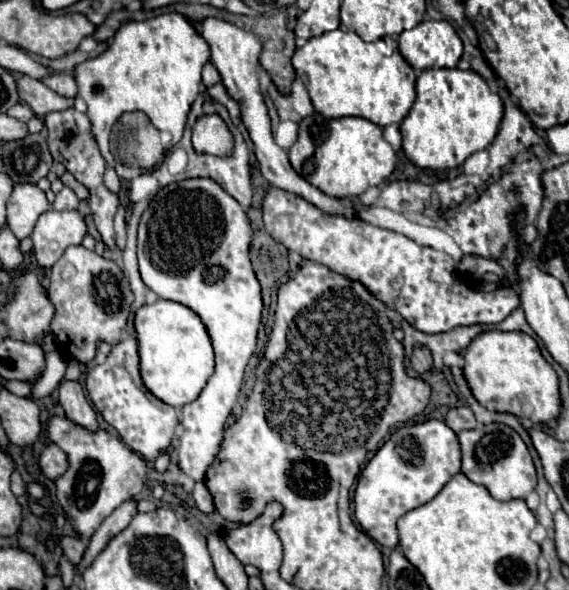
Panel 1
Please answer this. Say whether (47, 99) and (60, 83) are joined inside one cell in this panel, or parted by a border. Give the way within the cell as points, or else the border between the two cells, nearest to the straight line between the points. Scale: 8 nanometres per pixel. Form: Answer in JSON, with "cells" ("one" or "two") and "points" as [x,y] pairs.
{"cells":"two","points":[[43,81],[43,83],[46,84],[48,88],[54,90],[56,94],[59,94],[60,96],[65,96],[66,98],[77,100]]}

